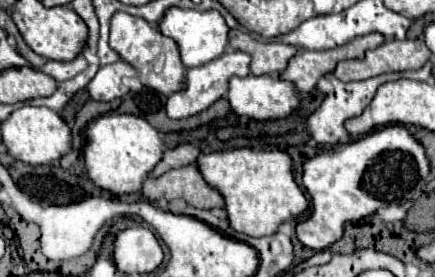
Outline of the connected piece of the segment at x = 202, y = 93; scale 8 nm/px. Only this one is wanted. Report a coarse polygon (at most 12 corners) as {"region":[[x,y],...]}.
{"region":[[231,50],[189,68],[167,116],[195,116],[227,94],[231,76],[249,76],[249,54]]}

